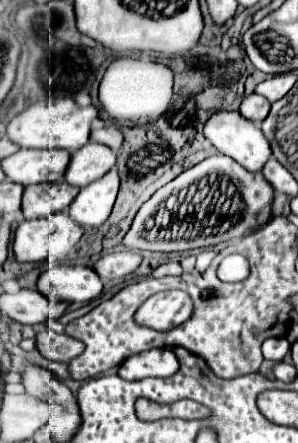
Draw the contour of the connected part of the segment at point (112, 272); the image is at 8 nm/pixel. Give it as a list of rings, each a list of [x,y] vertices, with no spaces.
[[[121,250],[121,252],[111,252],[101,256],[93,268],[97,270],[99,278],[107,278],[107,280],[117,280],[123,278],[131,272],[137,270],[137,266],[141,264],[141,256],[133,250]]]

